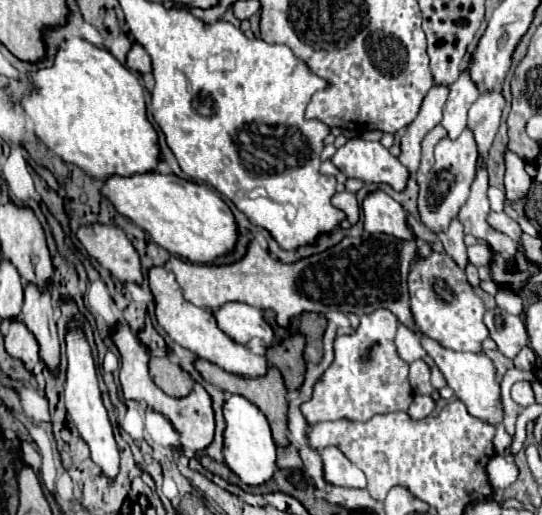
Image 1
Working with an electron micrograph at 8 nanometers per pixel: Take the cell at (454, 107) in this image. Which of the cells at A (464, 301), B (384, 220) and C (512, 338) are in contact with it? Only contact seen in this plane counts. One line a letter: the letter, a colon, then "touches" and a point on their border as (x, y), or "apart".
A: apart
B: apart
C: apart

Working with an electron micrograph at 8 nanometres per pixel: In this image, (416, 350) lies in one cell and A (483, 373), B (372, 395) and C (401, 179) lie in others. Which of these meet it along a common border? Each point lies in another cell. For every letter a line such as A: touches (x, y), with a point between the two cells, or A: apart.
A: touches (422, 346)
B: touches (396, 347)
C: apart

